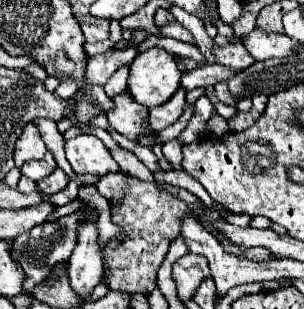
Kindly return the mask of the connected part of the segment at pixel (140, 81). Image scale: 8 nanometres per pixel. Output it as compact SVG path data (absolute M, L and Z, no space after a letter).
M151 48L137 54L131 62L127 90L139 104L147 108L159 106L175 94L181 76L175 54L163 48Z

